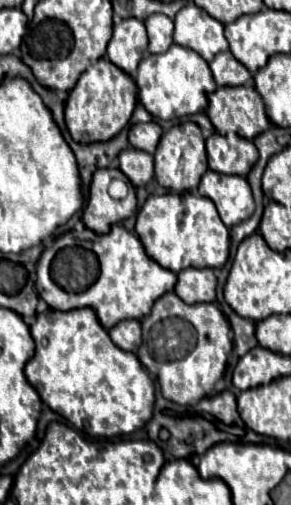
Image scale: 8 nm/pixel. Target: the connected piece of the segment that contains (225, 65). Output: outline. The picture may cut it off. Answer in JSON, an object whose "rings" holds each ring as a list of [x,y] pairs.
{"rings":[[[231,51],[217,53],[217,57],[213,59],[213,63],[209,67],[211,67],[213,79],[215,79],[215,83],[219,87],[225,87],[225,85],[245,85],[245,83],[251,81],[249,69],[245,65],[241,65],[231,55]]]}

